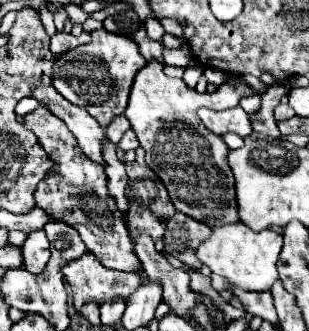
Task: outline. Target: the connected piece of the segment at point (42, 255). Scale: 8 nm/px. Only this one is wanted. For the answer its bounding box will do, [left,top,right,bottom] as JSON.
[23,231,49,273]

